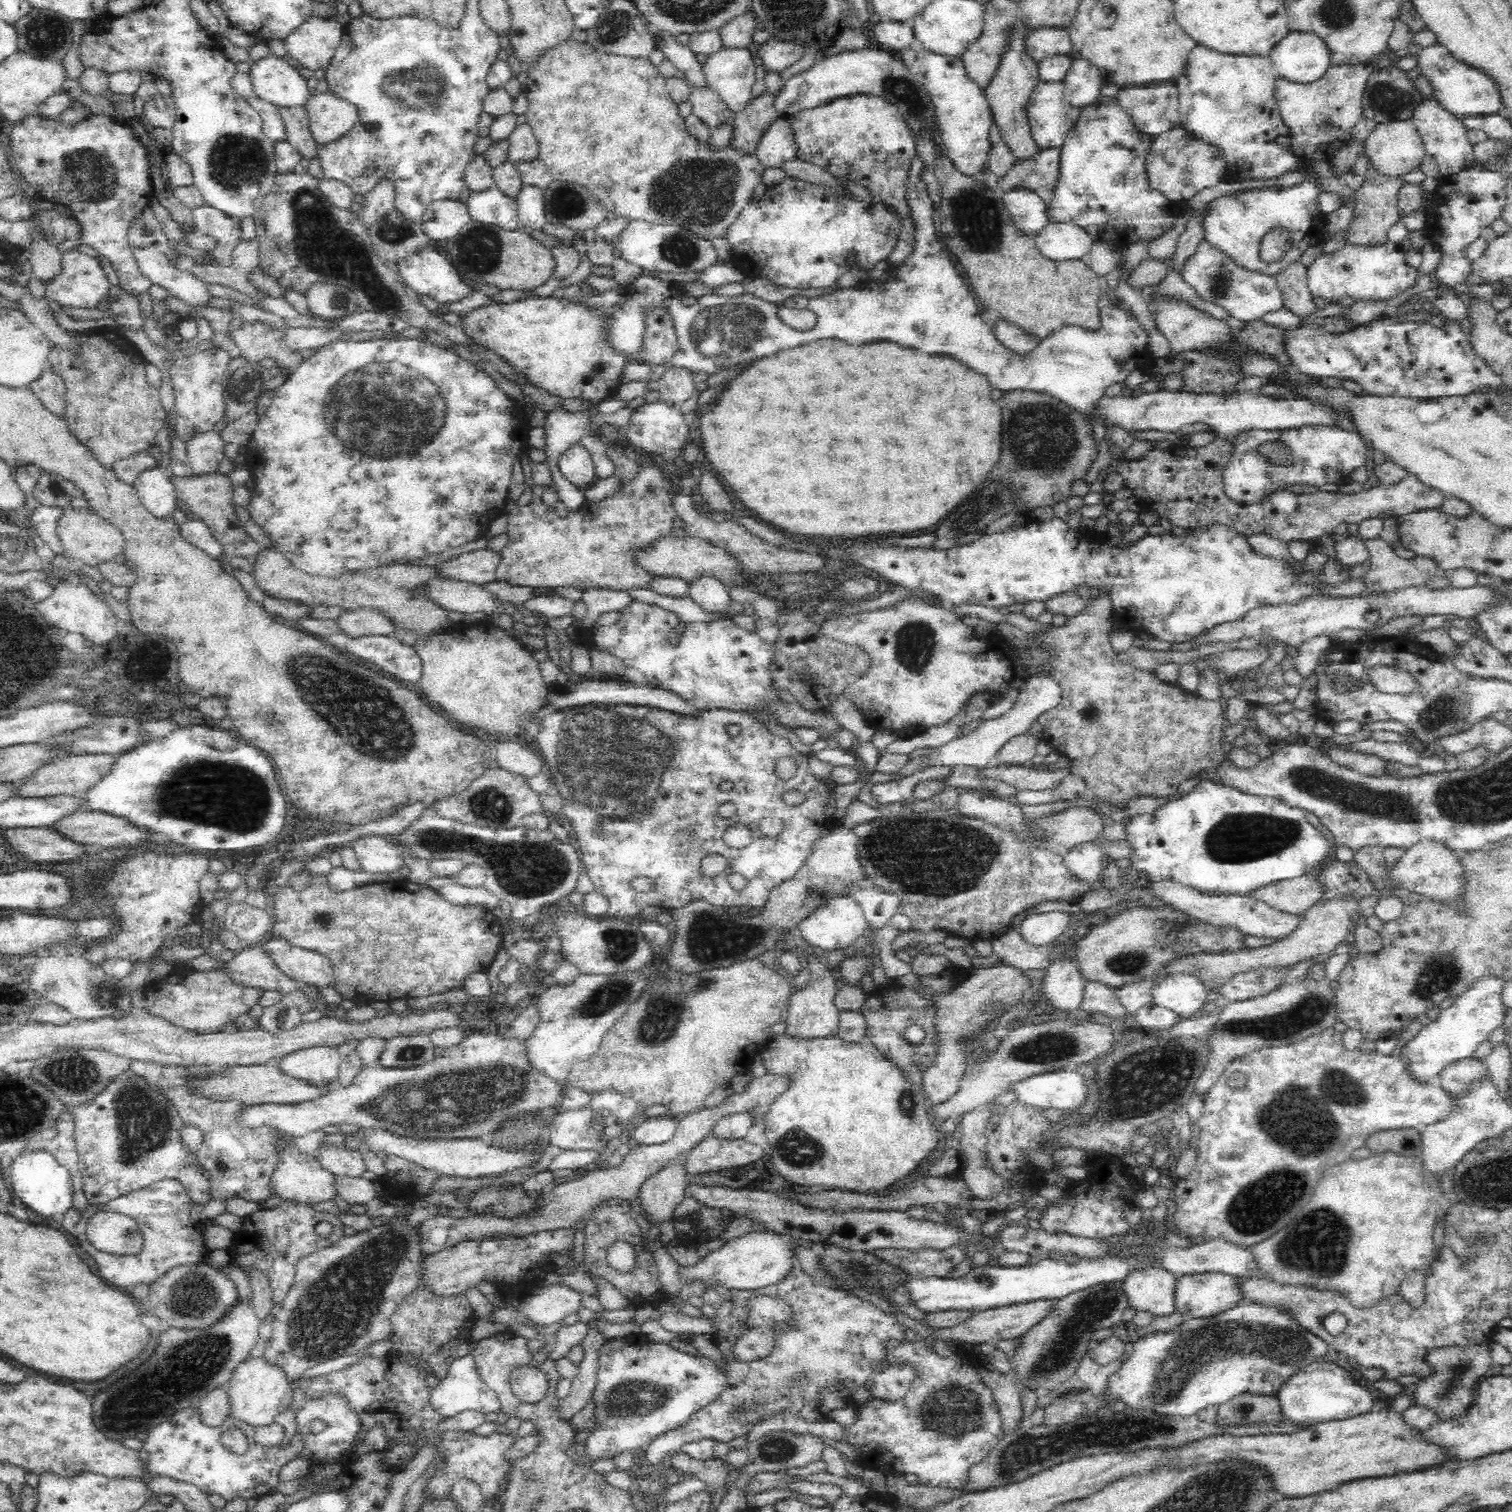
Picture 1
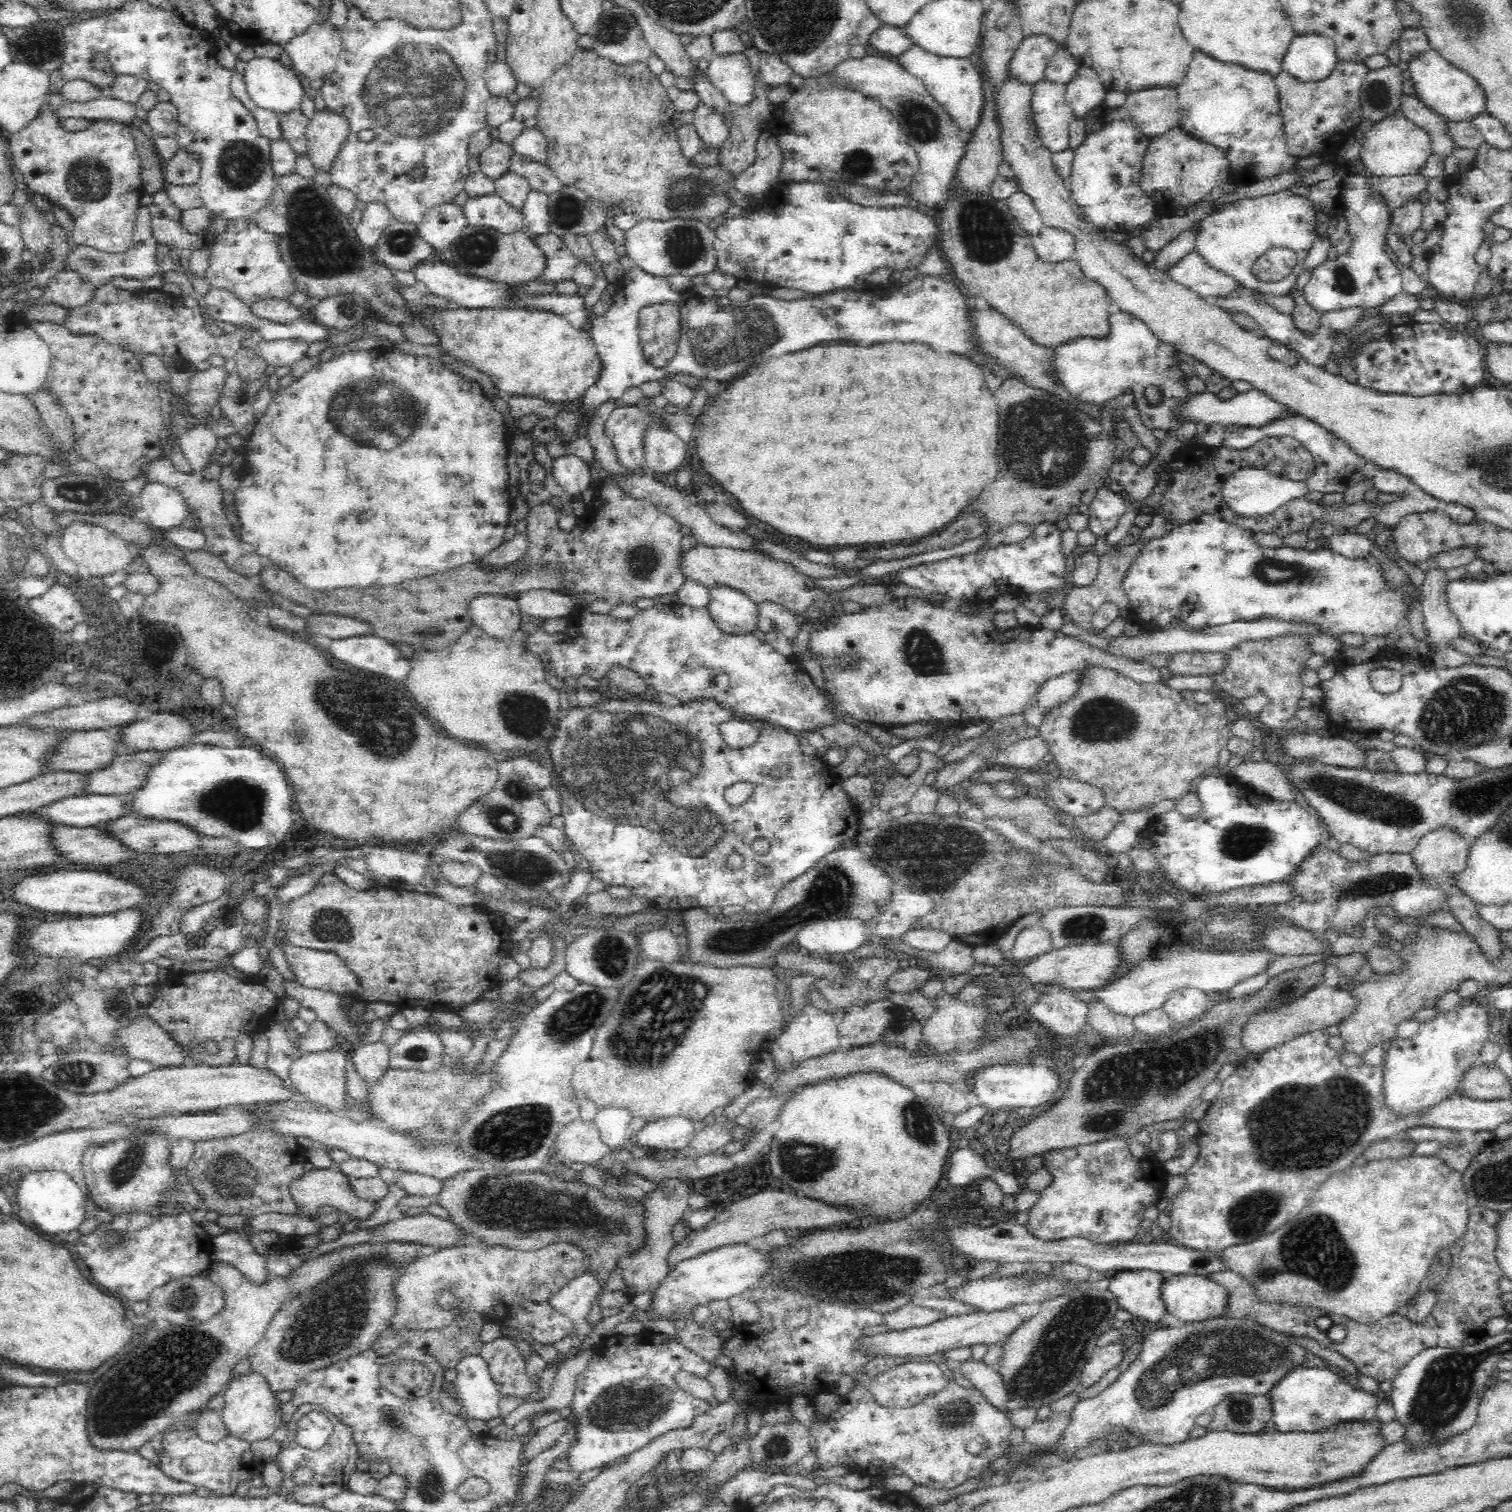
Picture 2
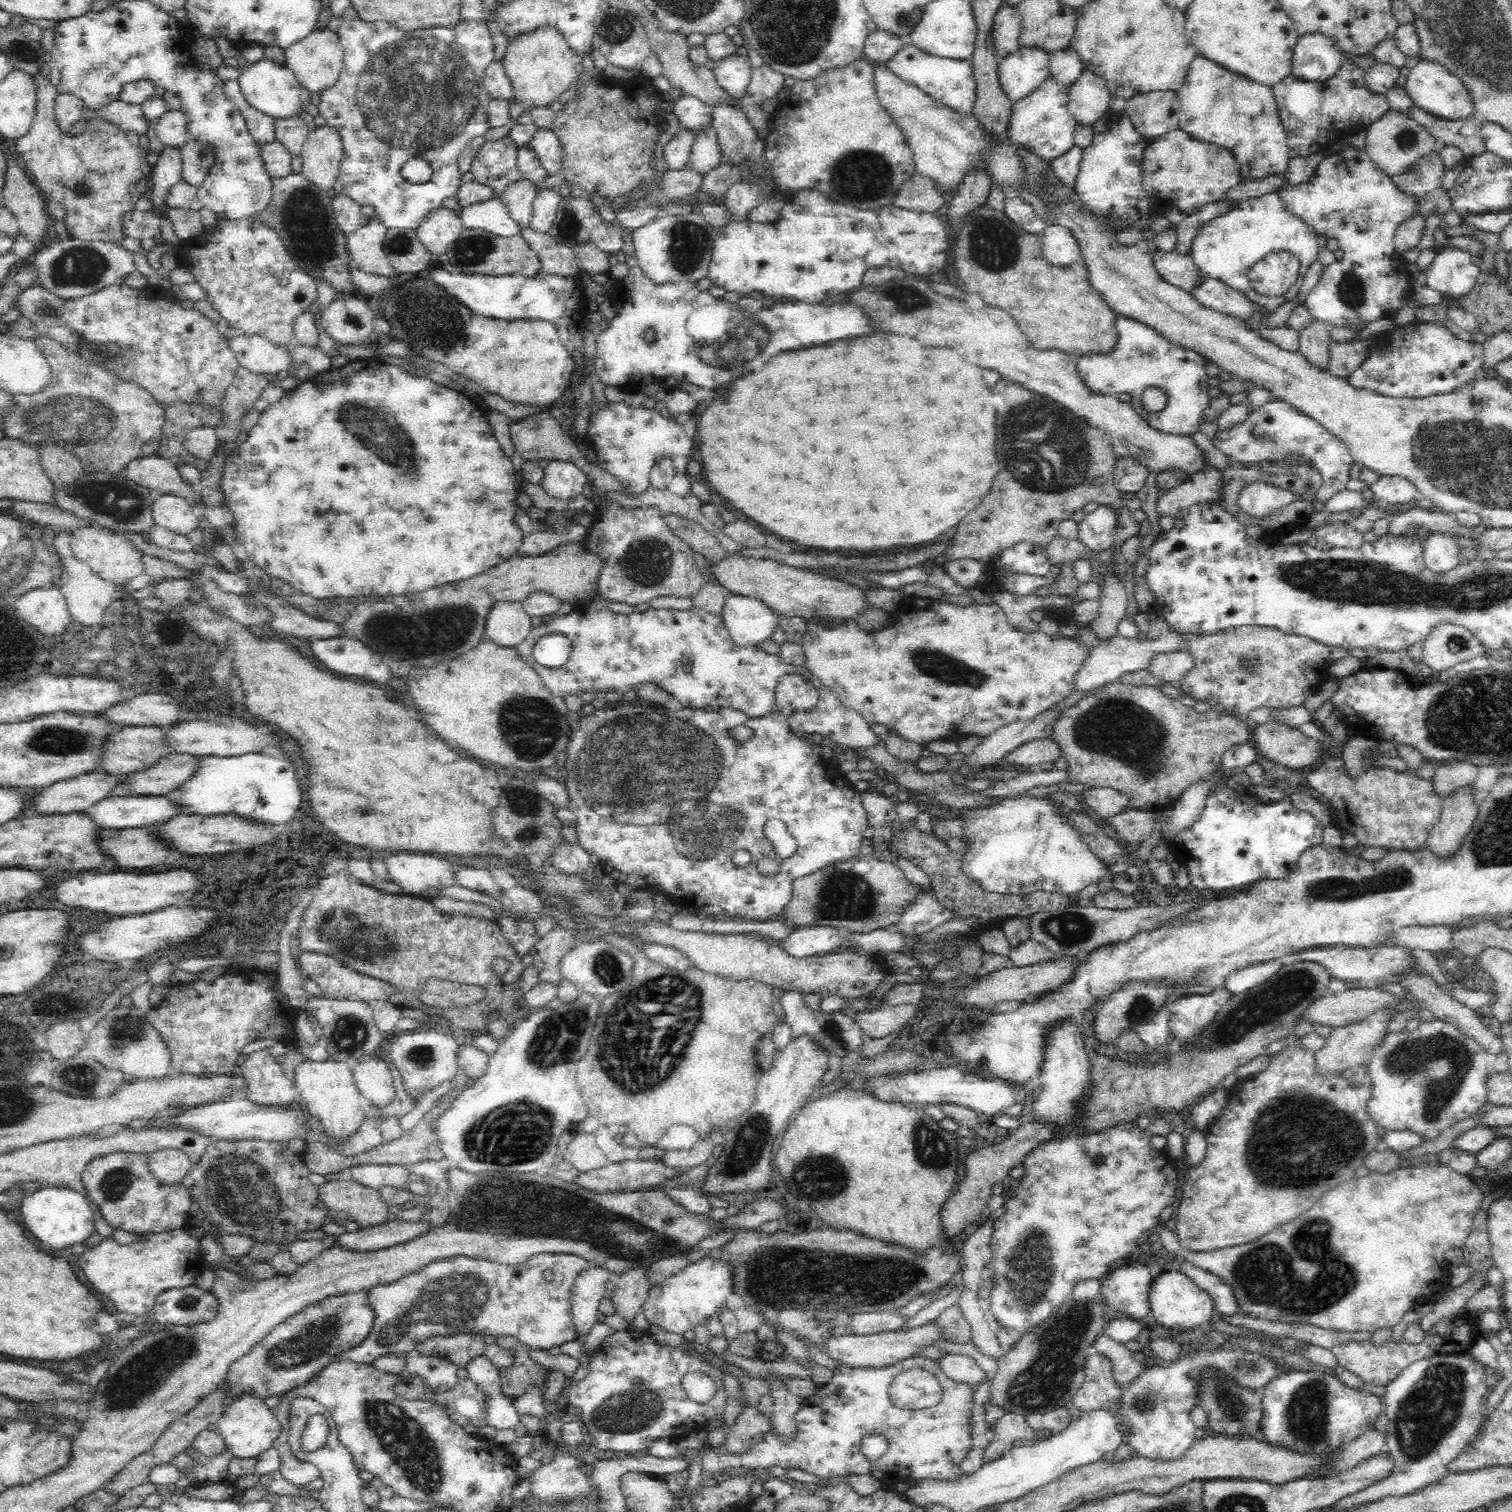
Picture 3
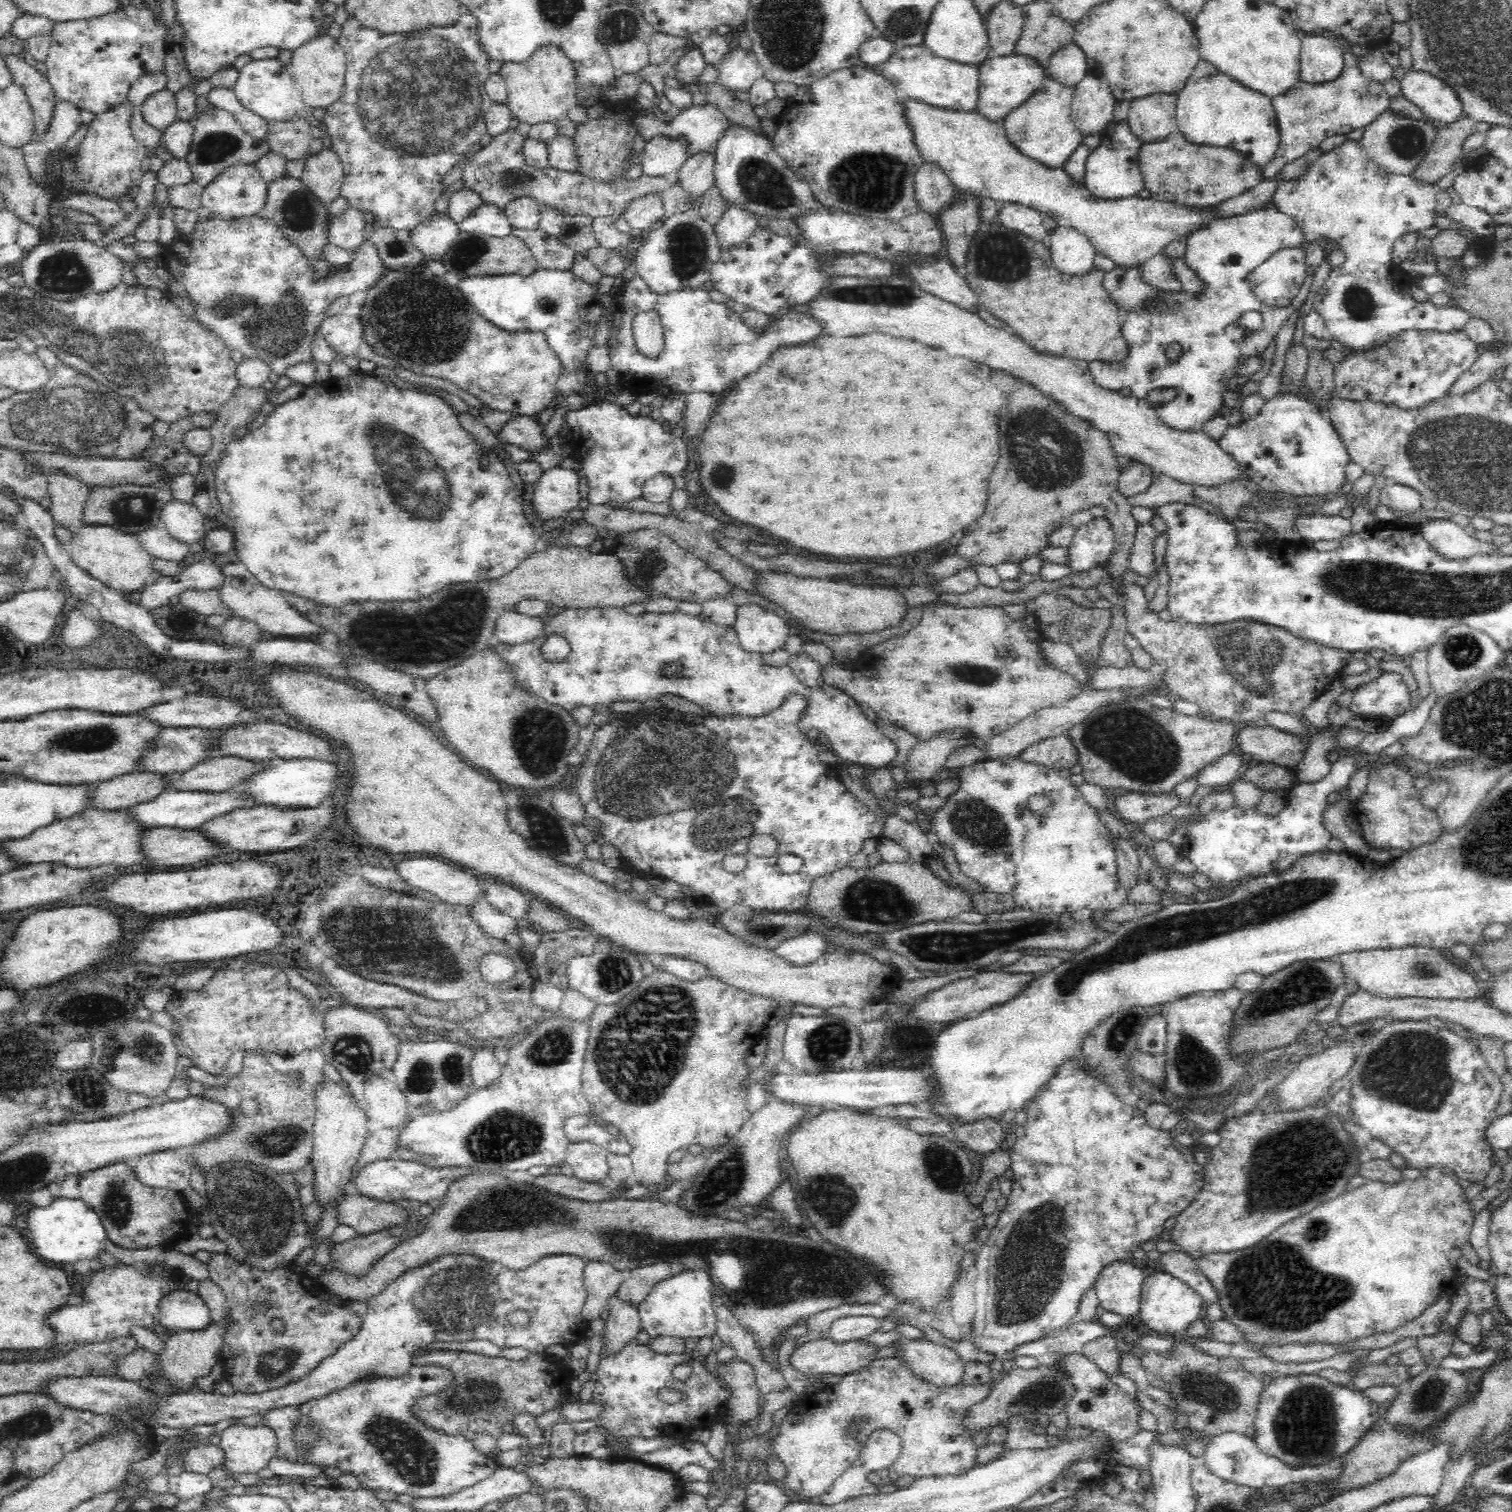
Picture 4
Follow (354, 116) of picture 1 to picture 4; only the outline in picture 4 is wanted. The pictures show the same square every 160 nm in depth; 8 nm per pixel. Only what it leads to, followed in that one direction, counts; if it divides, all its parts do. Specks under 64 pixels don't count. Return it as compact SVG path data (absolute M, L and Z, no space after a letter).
M323 146L316 154L308 154L304 158L304 164L301 181L329 208L339 196L345 176L340 155L334 147Z

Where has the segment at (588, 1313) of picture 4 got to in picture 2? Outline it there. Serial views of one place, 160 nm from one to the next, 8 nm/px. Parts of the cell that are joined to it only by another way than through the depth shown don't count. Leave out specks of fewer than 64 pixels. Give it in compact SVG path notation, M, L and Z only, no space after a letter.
M587 1271L552 1293L547 1304L554 1312L569 1318L575 1326L574 1336L583 1340L590 1334L585 1318L598 1292L598 1281Z

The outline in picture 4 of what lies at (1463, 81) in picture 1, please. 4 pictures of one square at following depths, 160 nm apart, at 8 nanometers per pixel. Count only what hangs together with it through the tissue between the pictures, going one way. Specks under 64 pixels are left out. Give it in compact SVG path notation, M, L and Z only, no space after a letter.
M1407 69L1400 82L1402 95L1439 123L1453 124L1464 113L1451 86L1428 71Z

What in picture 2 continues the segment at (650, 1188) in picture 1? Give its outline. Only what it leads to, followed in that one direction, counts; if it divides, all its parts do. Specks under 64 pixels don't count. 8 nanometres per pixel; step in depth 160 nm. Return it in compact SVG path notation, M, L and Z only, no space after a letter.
M665 1178L654 1181L654 1190L645 1193L641 1198L643 1208L643 1233L644 1238L640 1246L631 1254L626 1262L622 1275L624 1283L634 1287L633 1294L643 1292L654 1292L659 1284L668 1276L671 1269L668 1258L672 1247L675 1245L673 1239L673 1228L680 1219L688 1214L689 1189L687 1181L679 1178Z

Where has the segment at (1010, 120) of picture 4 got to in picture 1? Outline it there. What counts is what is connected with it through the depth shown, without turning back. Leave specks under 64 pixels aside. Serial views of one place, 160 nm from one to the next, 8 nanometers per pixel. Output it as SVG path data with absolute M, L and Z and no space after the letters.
M1040 80L1026 106L1030 134L1040 149L1059 149L1071 128L1066 118L1069 104L1064 98L1063 82Z

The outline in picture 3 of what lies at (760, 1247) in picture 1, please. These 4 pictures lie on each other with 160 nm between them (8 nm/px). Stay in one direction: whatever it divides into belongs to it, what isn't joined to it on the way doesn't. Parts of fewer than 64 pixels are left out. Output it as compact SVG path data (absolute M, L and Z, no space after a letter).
M712 1254L688 1263L680 1272L656 1283L641 1306L641 1313L650 1324L662 1326L668 1332L684 1335L698 1325L707 1324L712 1314L726 1304L726 1298L734 1293L733 1288L732 1261Z

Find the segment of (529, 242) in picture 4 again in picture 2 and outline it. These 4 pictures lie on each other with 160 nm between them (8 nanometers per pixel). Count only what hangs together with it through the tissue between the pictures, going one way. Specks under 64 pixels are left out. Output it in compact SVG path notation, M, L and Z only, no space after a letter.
M552 232L537 236L534 241L546 255L546 268L541 279L554 284L572 280L574 270L581 260L567 247L567 241Z

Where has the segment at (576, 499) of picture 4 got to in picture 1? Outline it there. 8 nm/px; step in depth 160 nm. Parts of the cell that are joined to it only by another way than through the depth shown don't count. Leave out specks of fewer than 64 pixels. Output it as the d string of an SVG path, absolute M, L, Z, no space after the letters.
M574 443L562 454L559 468L569 482L583 489L597 480L592 454L582 444Z

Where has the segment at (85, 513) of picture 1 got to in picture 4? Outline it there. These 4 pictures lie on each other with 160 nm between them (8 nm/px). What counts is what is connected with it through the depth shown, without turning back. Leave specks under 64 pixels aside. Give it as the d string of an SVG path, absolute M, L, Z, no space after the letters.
M85 525L72 535L71 558L81 570L109 588L116 588L124 595L142 589L149 583L152 558L144 550L135 536L124 534L111 526Z

